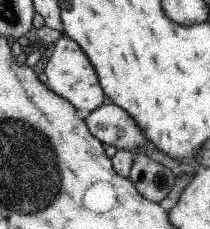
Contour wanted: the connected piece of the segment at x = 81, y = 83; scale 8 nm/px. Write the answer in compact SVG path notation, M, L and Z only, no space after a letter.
M61 33L61 37L54 44L53 54L47 62L45 74L48 77L48 87L69 101L79 113L90 113L104 105L106 94L101 86L96 68L84 53L84 50L66 34Z

